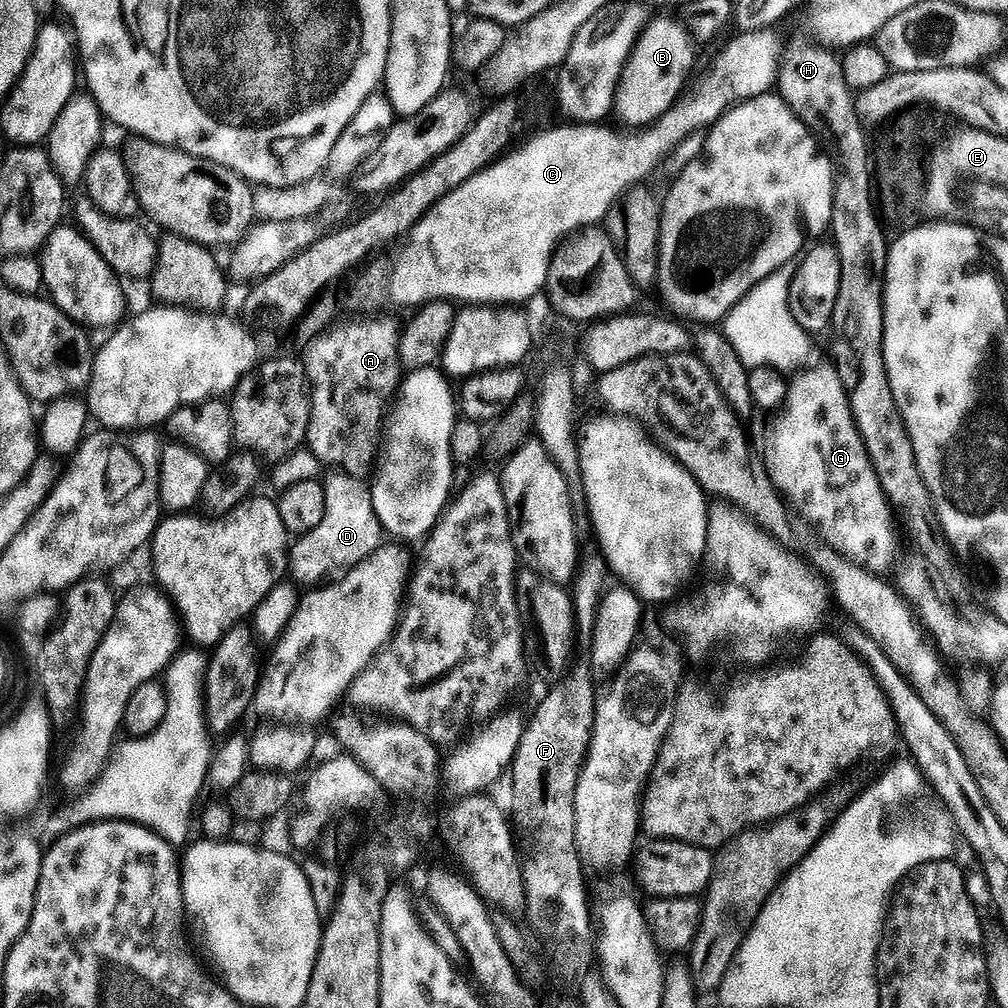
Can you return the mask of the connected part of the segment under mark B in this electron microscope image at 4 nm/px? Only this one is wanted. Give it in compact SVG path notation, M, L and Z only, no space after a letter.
M671 15L661 16L664 17L654 22L652 20L639 34L636 47L622 68L623 75L615 93L614 104L620 107L620 112L628 123L625 125L628 126L651 126L661 120L675 106L676 101L685 95L689 87L688 75L696 64L698 48L692 33L683 23L680 25L678 21L671 20L668 17Z

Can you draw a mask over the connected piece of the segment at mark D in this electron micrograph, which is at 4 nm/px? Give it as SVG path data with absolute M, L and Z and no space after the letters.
M347 471L333 472L336 473L324 484L327 514L322 526L318 526L318 530L307 536L299 537L290 548L290 576L297 585L327 585L333 578L364 563L369 556L375 556L381 547L382 529L380 520L376 517L371 487L347 476L344 473Z

